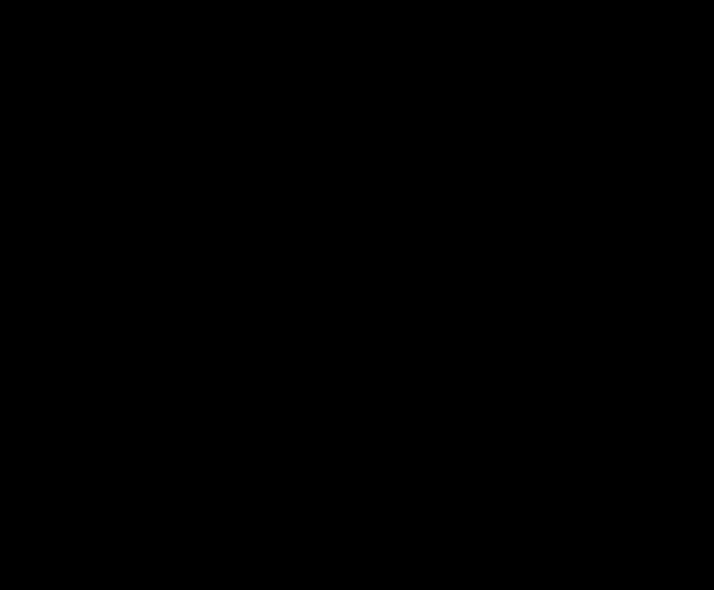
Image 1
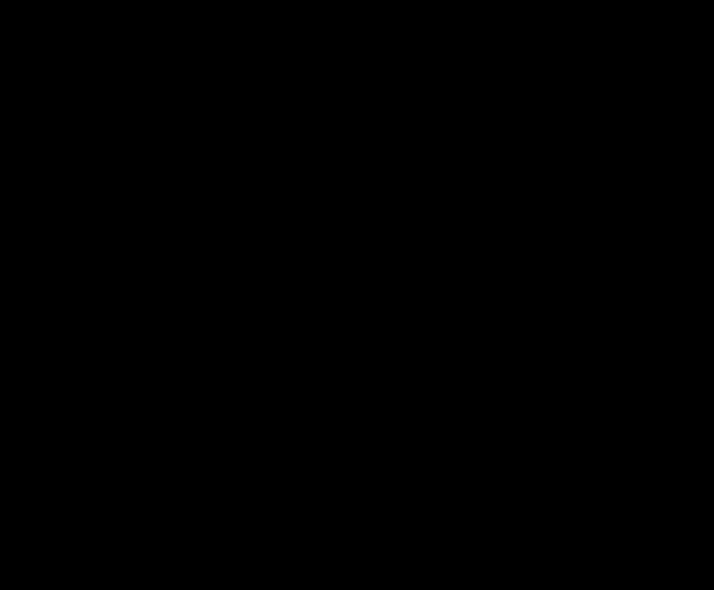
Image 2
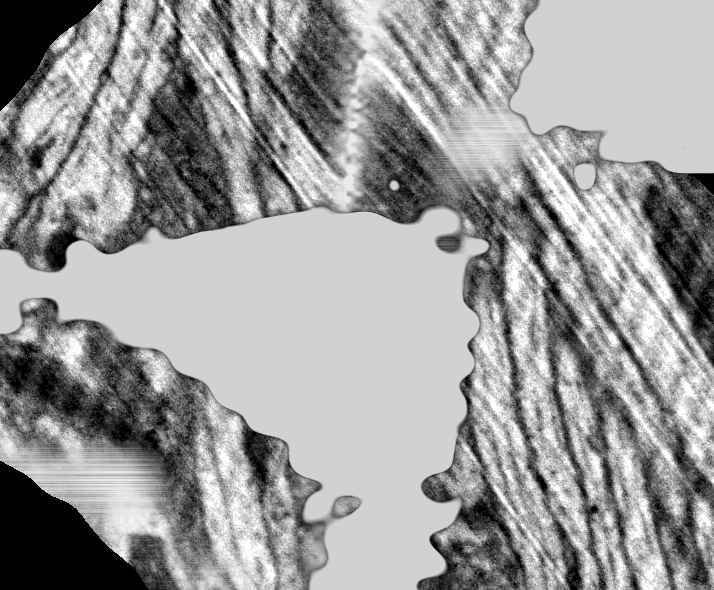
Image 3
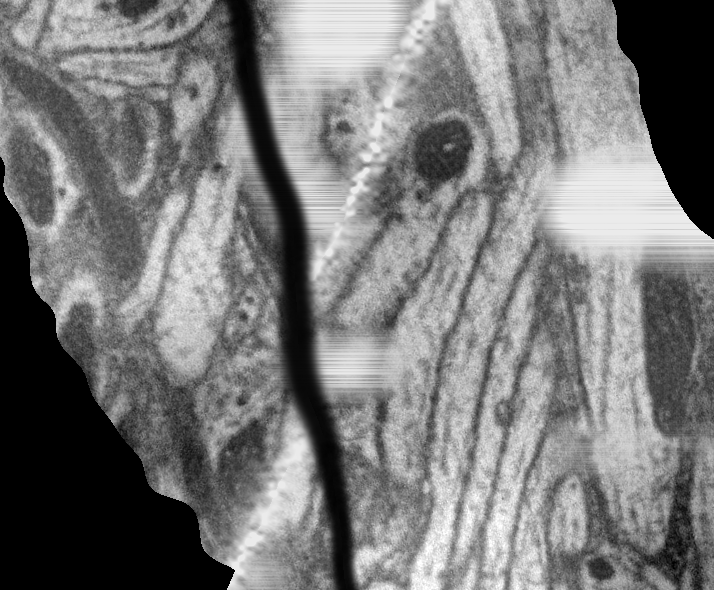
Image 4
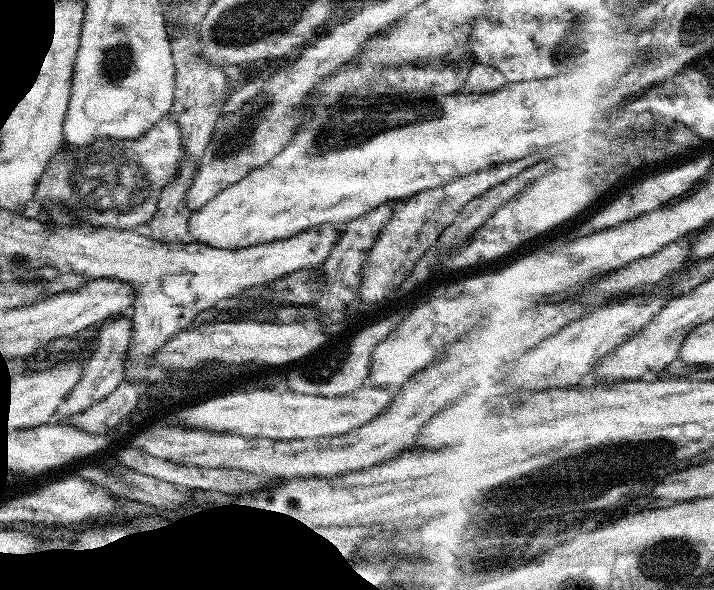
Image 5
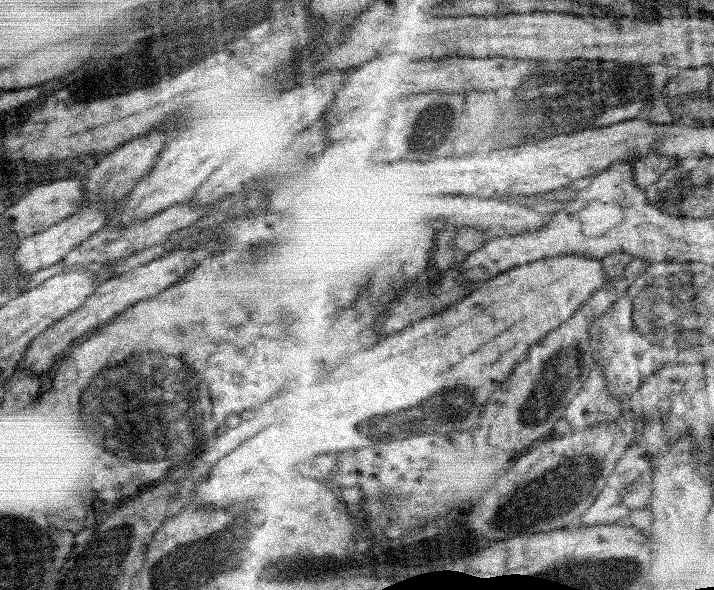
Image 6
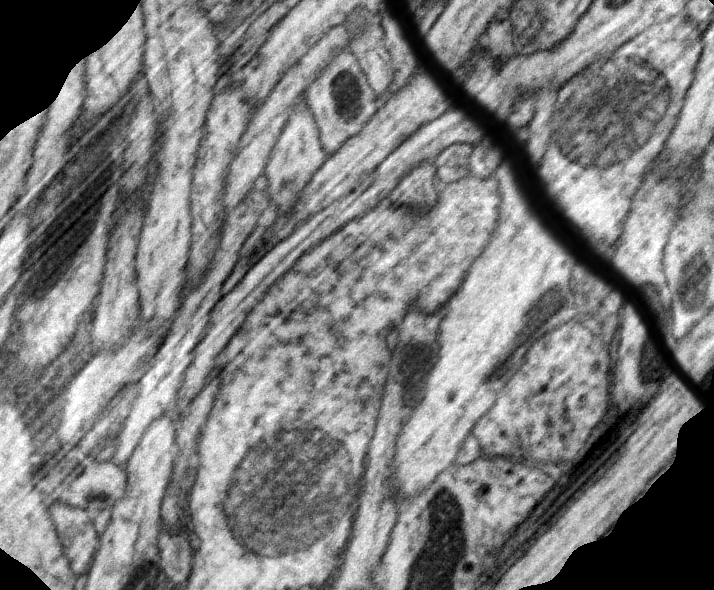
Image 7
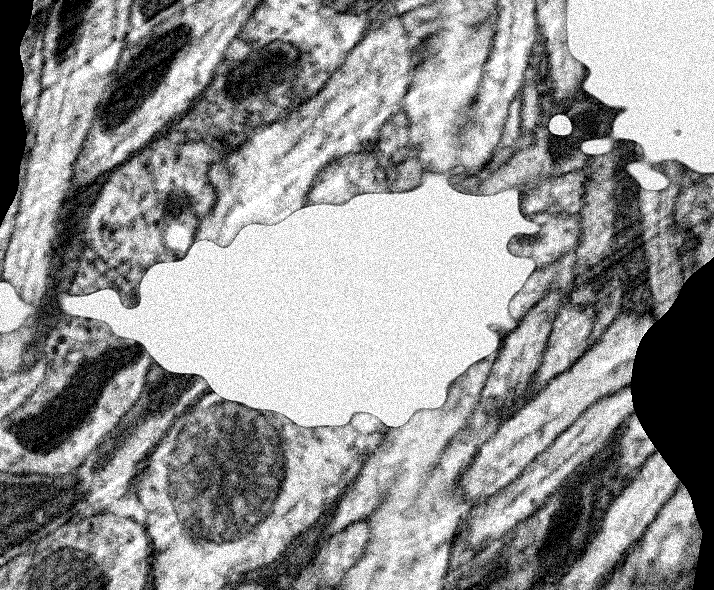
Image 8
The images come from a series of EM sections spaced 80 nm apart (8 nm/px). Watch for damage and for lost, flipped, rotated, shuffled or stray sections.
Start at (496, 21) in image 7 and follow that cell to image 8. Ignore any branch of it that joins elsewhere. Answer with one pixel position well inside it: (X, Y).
(419, 23)

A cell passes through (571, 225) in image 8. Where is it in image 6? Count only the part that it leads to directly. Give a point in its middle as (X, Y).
(422, 126)

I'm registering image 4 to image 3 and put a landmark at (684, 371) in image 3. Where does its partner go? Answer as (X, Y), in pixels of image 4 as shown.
(620, 381)

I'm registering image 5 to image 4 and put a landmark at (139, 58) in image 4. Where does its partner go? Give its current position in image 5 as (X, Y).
(179, 48)

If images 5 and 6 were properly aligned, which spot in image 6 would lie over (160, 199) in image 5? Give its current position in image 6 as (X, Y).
(629, 301)

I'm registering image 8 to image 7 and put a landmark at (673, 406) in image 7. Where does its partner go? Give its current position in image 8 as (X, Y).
(75, 117)

